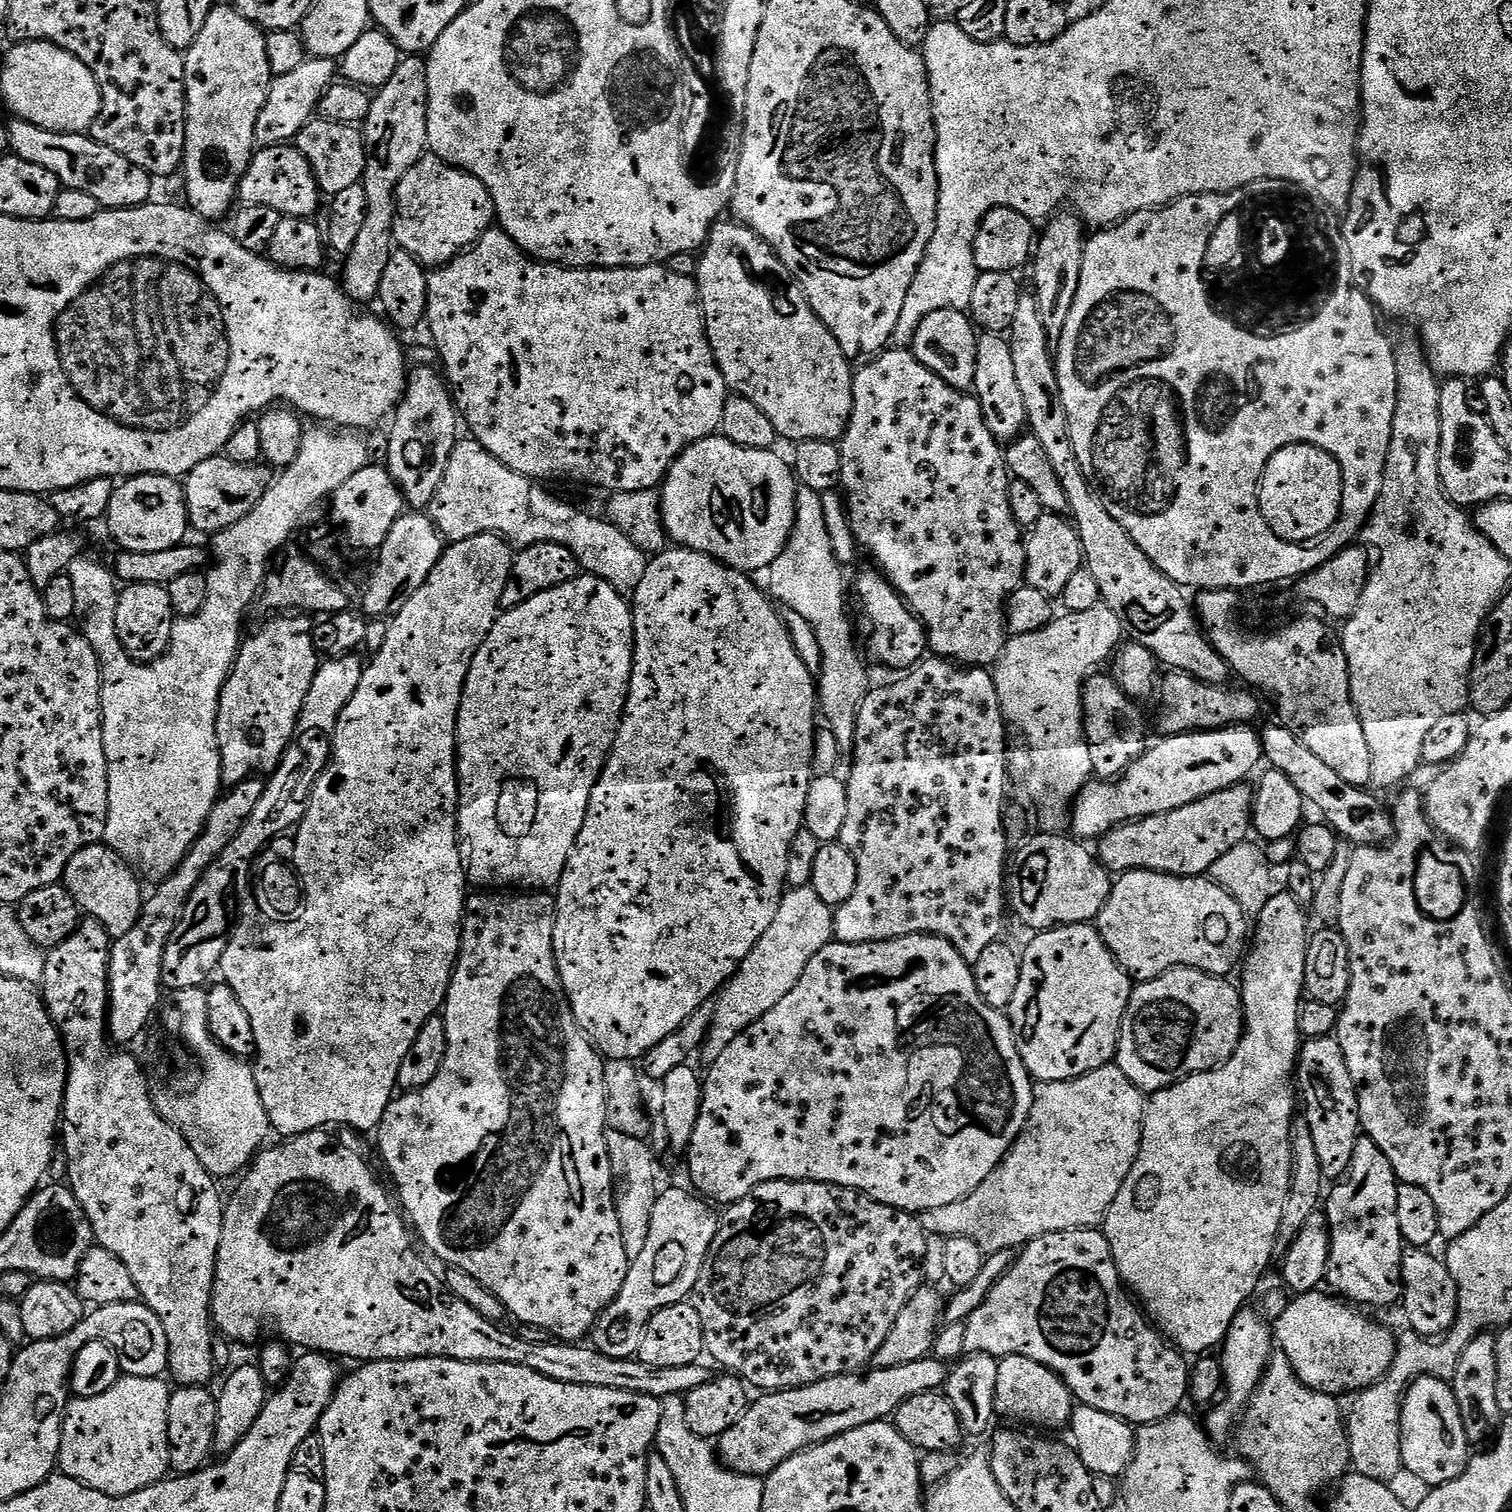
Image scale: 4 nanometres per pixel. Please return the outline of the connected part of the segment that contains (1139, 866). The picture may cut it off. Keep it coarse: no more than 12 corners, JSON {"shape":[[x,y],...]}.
{"shape":[[1241,782],[1099,837],[1109,873],[1202,876],[1252,827]]}

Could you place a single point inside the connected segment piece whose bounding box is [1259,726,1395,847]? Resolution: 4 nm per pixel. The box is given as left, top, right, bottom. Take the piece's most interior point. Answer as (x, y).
(1356, 815)

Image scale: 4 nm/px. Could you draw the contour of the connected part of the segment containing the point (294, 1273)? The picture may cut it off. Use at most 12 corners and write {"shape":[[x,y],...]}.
{"shape":[[317,1130],[227,1201],[217,1333],[663,1402],[710,1379],[499,1328]]}

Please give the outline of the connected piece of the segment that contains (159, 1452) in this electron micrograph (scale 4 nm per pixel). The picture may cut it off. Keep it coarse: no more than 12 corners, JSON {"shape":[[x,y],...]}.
{"shape":[[121,1375],[64,1412],[58,1468],[107,1496],[169,1475],[173,1389]]}

